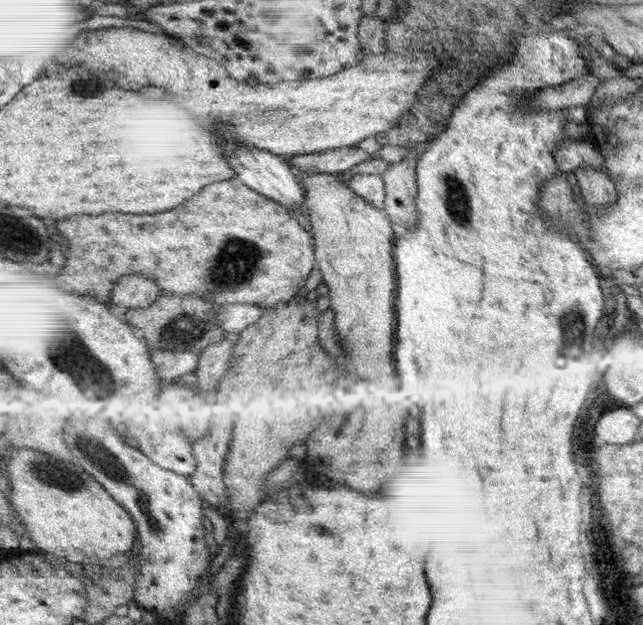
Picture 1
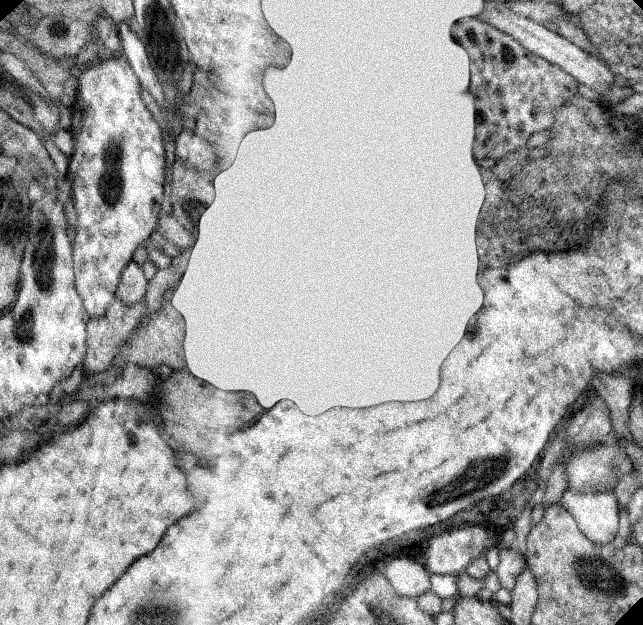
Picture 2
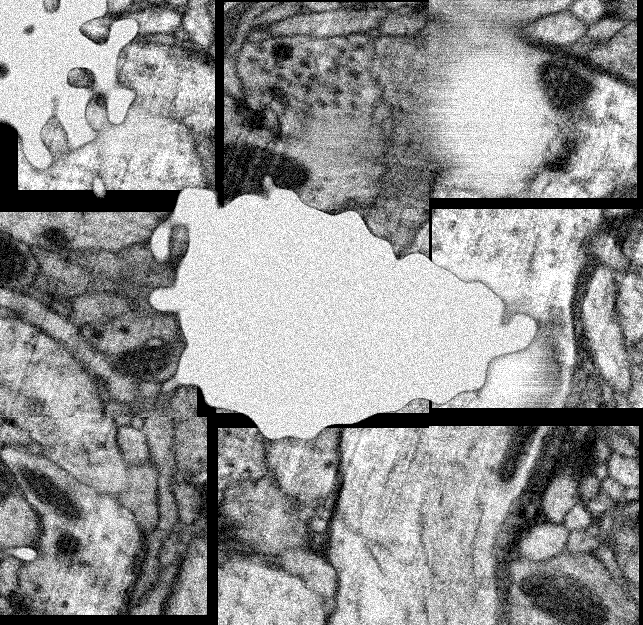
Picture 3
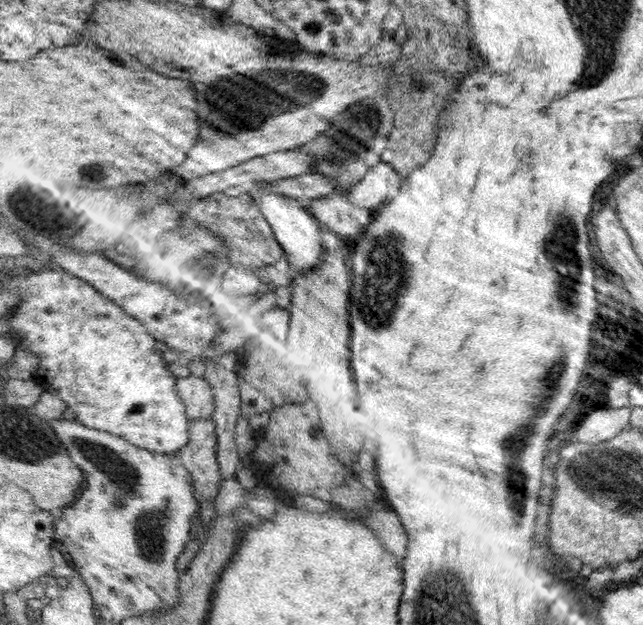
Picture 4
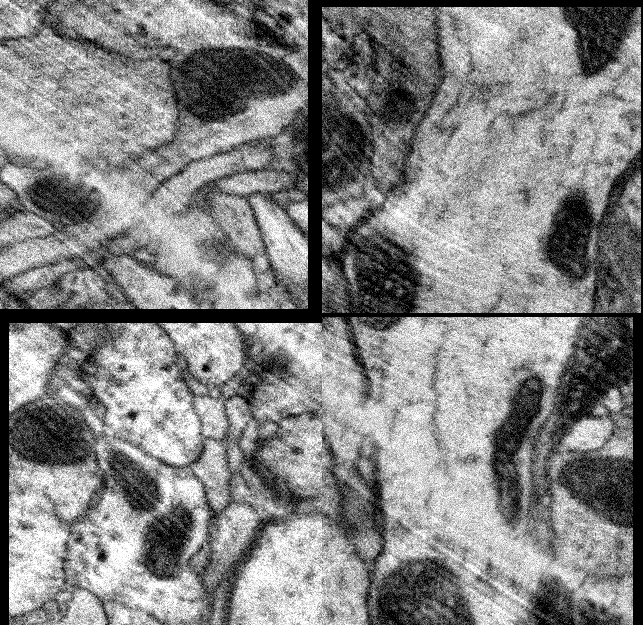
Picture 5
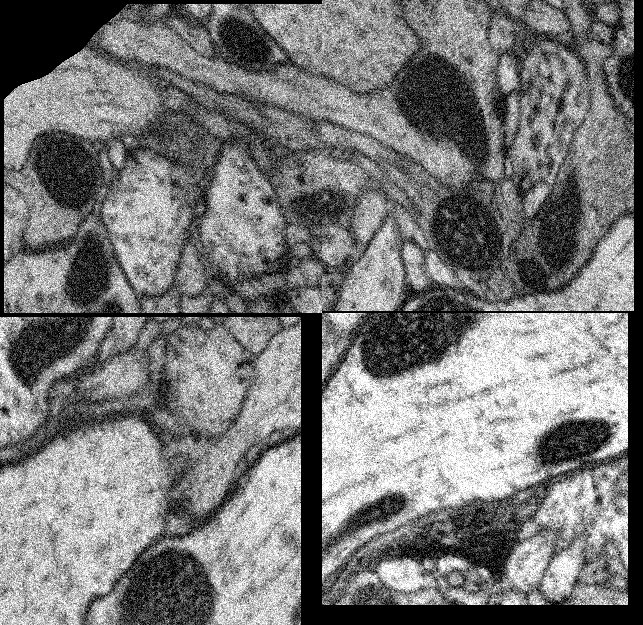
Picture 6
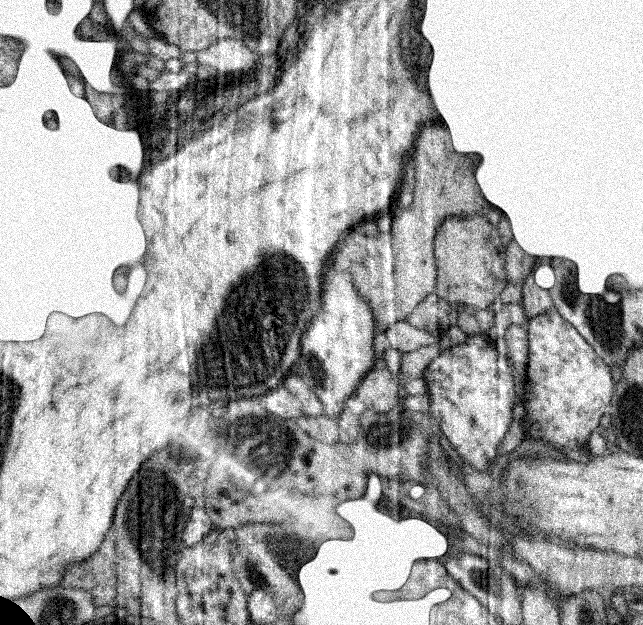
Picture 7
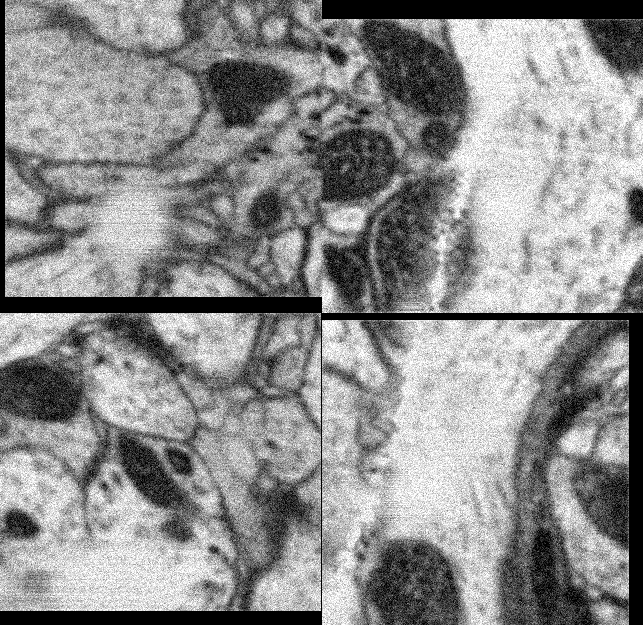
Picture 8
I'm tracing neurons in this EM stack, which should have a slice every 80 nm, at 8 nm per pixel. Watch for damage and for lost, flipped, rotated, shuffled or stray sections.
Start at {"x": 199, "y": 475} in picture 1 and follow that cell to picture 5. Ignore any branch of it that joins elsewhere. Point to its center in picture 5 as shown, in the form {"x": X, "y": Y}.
{"x": 212, "y": 466}

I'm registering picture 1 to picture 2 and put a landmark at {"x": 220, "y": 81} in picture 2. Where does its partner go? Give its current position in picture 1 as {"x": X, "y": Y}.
{"x": 95, "y": 210}

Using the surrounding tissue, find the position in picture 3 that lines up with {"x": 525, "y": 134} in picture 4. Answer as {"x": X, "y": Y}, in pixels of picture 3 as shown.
{"x": 510, "y": 218}

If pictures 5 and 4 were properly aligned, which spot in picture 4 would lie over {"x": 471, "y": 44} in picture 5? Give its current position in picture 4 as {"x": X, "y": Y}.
{"x": 487, "y": 33}

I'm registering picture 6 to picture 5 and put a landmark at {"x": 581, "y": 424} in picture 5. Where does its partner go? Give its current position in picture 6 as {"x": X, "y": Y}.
{"x": 406, "y": 561}

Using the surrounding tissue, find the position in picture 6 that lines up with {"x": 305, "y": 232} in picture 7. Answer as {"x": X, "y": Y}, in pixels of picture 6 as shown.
{"x": 349, "y": 399}

